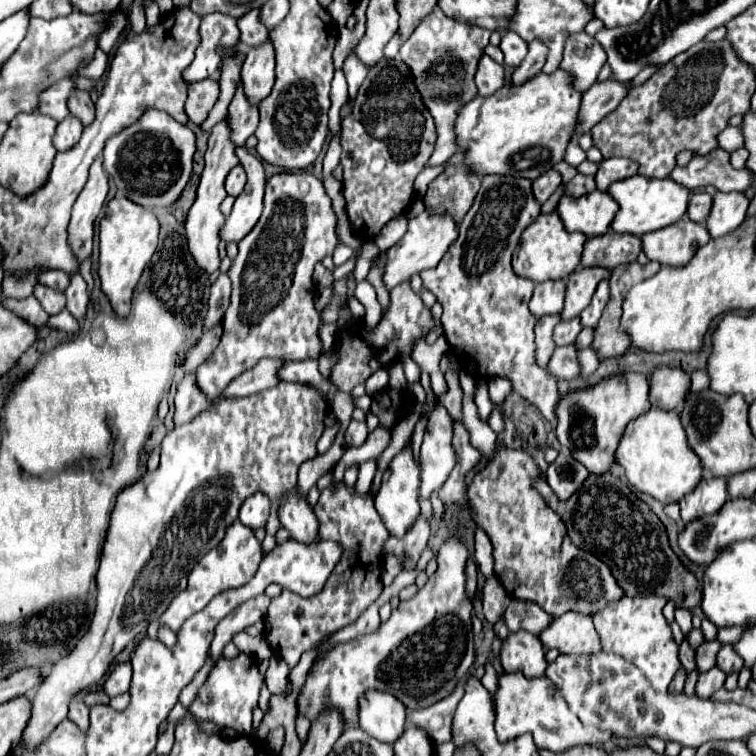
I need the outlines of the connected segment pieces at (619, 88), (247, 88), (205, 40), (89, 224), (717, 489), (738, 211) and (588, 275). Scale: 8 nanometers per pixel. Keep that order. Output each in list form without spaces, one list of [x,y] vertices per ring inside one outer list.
[[[608,78],[606,82],[596,82],[590,92],[584,92],[572,138],[578,140],[582,134],[590,132],[592,126],[602,120],[602,116],[610,114],[620,104],[626,92],[628,84],[618,84],[614,78]]]
[[[270,40],[262,48],[248,48],[246,64],[242,66],[242,86],[246,100],[258,106],[274,86],[274,50]]]
[[[218,12],[202,18],[200,32],[202,32],[202,44],[198,46],[194,62],[184,72],[186,82],[196,82],[216,76],[224,50],[236,46],[240,40],[240,30],[236,26],[236,20],[230,16],[222,16]]]
[[[98,156],[90,166],[88,182],[74,204],[70,220],[70,244],[74,244],[74,252],[78,252],[80,262],[92,254],[94,220],[104,206],[106,194],[108,194],[108,176],[102,168],[102,156]]]
[[[706,474],[702,482],[694,488],[694,492],[690,492],[680,500],[684,524],[708,514],[716,514],[726,500],[728,500],[728,492],[724,478],[714,478]]]
[[[716,192],[714,208],[706,220],[706,228],[710,236],[716,238],[716,236],[726,236],[734,232],[746,220],[748,204],[750,200],[744,194]]]
[[[578,268],[568,276],[566,300],[560,312],[562,320],[572,320],[590,304],[592,294],[602,278],[610,278],[610,272],[604,268]]]

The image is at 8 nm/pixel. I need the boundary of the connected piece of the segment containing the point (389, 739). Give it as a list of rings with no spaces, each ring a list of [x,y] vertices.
[[[366,692],[360,704],[360,728],[378,742],[394,744],[404,734],[406,708],[384,692]]]

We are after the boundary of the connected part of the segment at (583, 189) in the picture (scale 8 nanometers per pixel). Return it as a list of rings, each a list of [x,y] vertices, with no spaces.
[[[576,174],[566,186],[564,186],[564,194],[566,196],[582,196],[582,194],[588,194],[596,190],[596,184],[594,184],[594,176],[582,176],[582,174]]]

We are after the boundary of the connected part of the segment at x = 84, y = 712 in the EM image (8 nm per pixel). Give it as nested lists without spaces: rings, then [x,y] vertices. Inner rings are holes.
[[[74,696],[70,700],[70,706],[68,706],[68,718],[72,722],[76,722],[82,730],[88,728],[88,706],[82,702],[82,698]]]

